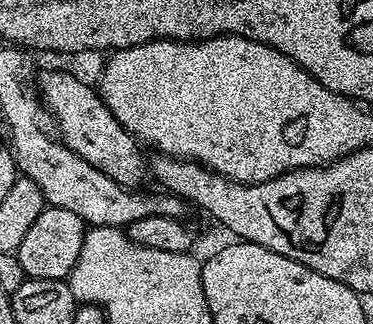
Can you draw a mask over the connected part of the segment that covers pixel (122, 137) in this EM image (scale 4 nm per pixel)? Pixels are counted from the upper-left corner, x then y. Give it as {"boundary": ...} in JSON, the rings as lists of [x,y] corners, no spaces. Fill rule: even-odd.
{"boundary":[[[46,72],[37,77],[36,87],[47,112],[50,113],[61,139],[68,148],[80,154],[88,166],[96,166],[100,174],[108,174],[121,188],[141,189],[148,180],[148,160],[142,157],[143,149],[129,130],[120,126],[108,106],[93,87],[70,72]]]}

